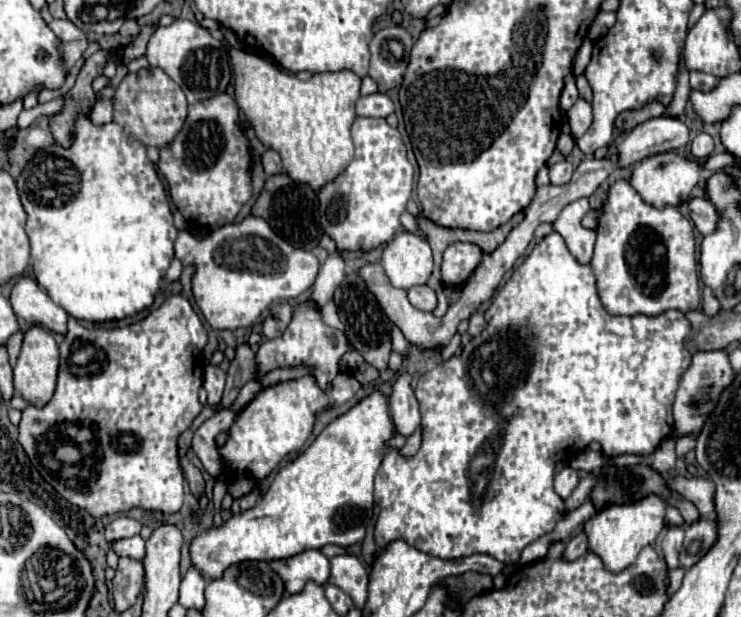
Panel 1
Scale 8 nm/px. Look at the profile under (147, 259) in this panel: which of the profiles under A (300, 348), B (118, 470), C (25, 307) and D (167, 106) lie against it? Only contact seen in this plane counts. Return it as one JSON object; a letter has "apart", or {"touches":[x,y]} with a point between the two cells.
{"A":"apart","B":{"touches":[77,319]},"C":{"touches":[49,295]},"D":{"touches":[129,134]}}

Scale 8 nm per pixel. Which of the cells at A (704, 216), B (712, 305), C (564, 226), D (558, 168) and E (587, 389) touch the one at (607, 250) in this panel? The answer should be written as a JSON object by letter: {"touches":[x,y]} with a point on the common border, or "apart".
{"A":{"touches":[690,221]},"B":{"touches":[700,297]},"C":{"touches":[593,246]},"D":"apart","E":{"touches":[625,314]}}

